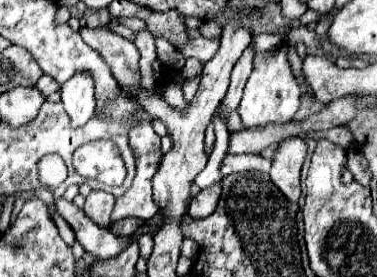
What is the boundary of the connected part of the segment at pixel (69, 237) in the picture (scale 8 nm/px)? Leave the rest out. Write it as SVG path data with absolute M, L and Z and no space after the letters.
M55 210L55 214L53 214L53 220L55 220L55 226L59 228L61 238L67 242L67 246L73 246L73 242L75 242L75 234L73 234L71 226L67 226L67 222L57 214L57 210Z

